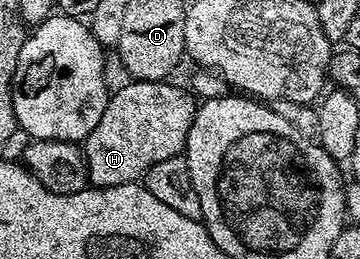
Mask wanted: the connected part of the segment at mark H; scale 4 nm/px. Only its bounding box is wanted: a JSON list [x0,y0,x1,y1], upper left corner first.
[83,80,198,188]

